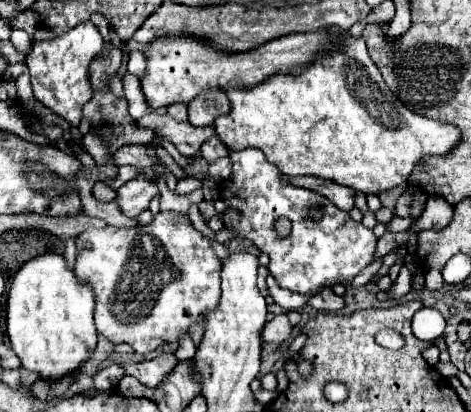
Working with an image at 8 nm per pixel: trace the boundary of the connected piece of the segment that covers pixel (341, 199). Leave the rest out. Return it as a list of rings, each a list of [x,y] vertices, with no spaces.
[[[284,175],[284,179],[292,185],[296,185],[296,187],[304,187],[304,189],[310,189],[310,191],[324,195],[338,209],[342,209],[346,213],[354,207],[354,195],[356,193],[348,187],[342,187],[338,183],[330,183],[330,181],[324,181],[324,179],[318,179],[318,177],[286,177]]]

